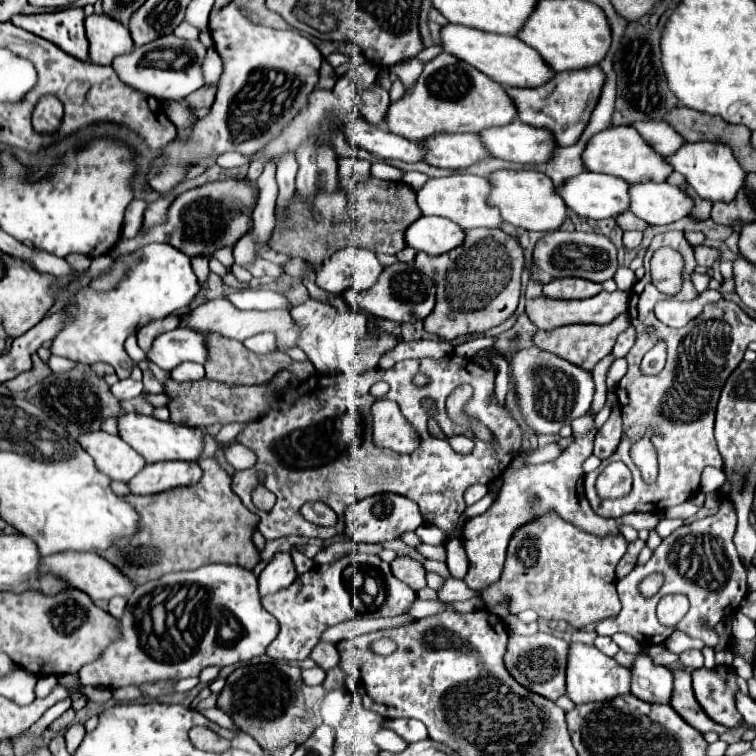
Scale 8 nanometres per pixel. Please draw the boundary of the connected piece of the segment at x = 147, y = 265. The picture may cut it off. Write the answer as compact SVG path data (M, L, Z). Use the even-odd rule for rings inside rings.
M148 244L128 256L122 256L120 260L132 268L128 278L110 292L94 292L88 286L78 290L70 300L70 304L74 304L76 320L66 324L66 328L54 338L50 350L52 354L74 362L108 362L114 366L118 378L130 378L134 364L124 350L126 338L136 334L150 320L186 310L200 286L196 274L192 272L190 258L168 244Z

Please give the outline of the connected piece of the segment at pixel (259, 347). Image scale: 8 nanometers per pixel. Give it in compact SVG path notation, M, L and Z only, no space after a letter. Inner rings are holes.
M264 332L264 334L258 334L254 338L248 338L246 344L250 346L252 352L260 352L260 354L266 354L270 350L276 348L276 336L270 334L270 332Z

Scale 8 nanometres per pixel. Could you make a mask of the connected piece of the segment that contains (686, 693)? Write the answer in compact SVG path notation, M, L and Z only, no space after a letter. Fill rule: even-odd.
M672 670L672 674L674 674L674 690L672 690L672 696L670 696L670 704L682 716L682 720L688 722L692 728L696 728L700 734L706 734L706 732L724 734L728 728L716 726L716 722L712 722L704 714L704 710L700 710L700 704L696 702L694 694L692 694L690 672Z

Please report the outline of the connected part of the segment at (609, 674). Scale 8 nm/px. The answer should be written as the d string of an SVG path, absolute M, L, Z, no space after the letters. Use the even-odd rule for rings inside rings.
M570 642L568 644L568 664L566 664L566 696L574 704L602 702L614 698L616 694L630 692L630 670L614 662L614 658L602 654L592 644Z

